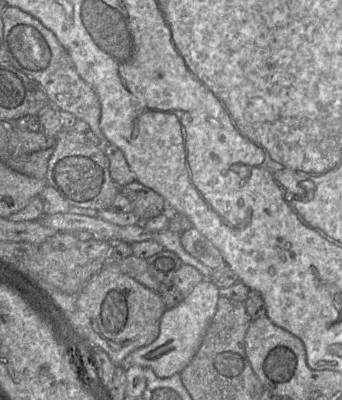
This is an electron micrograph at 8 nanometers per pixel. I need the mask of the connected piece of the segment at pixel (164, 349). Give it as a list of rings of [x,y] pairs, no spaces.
[[[208,279],[201,281],[180,304],[166,309],[160,320],[160,333],[157,339],[150,345],[131,352],[121,365],[125,368],[133,365],[150,367],[160,378],[180,373],[199,350],[206,330],[216,313],[219,297],[219,288],[214,283]]]

